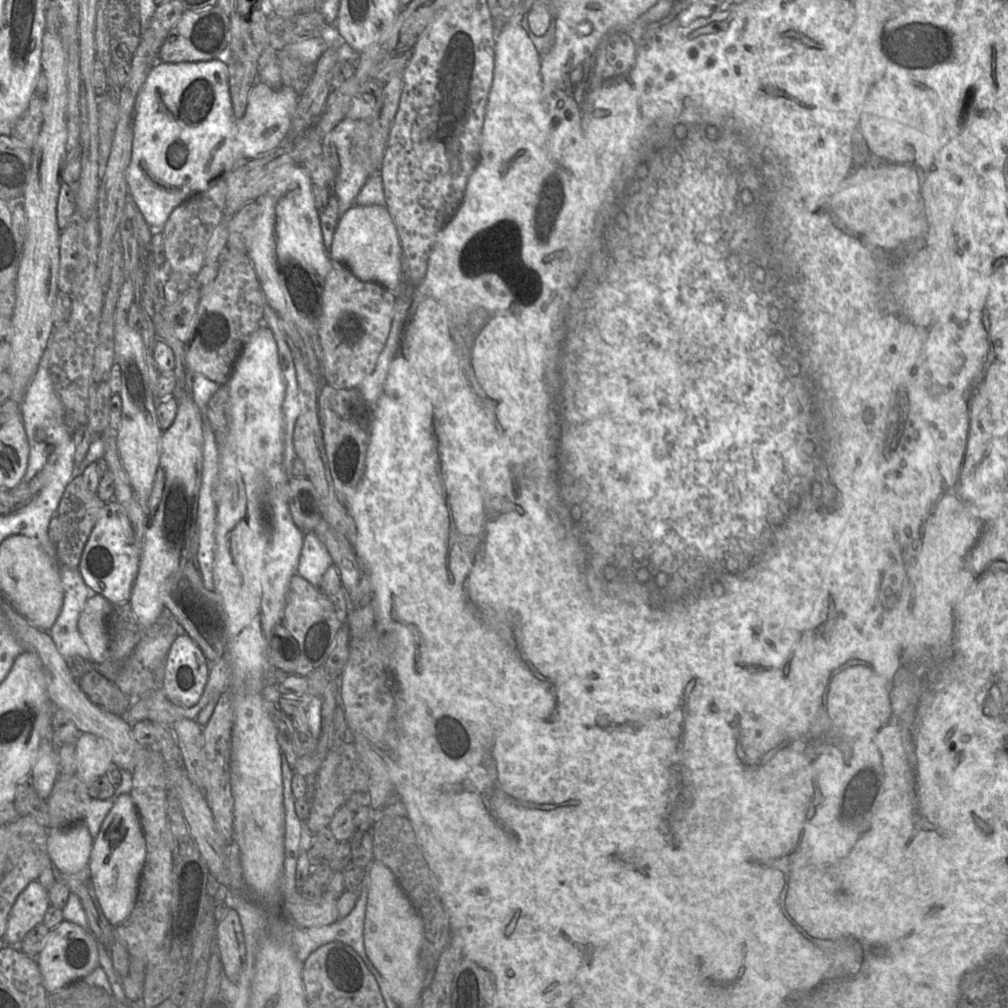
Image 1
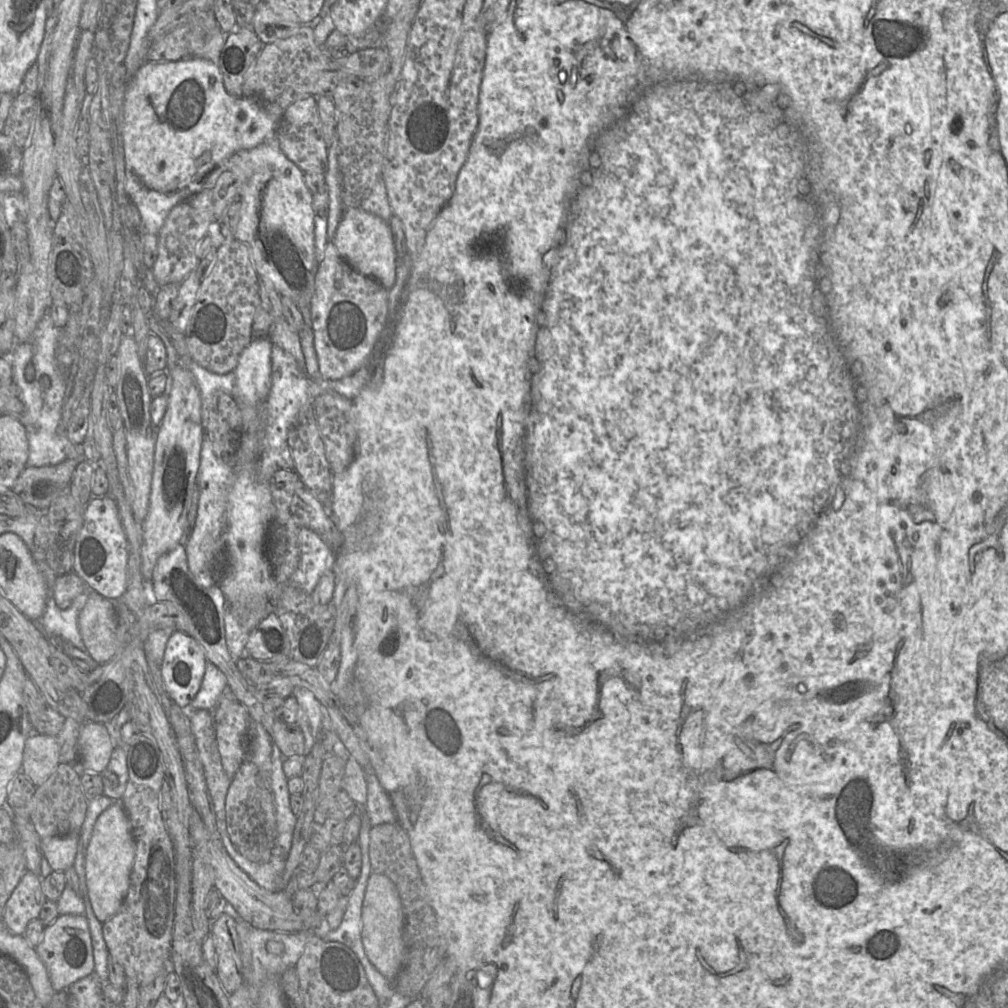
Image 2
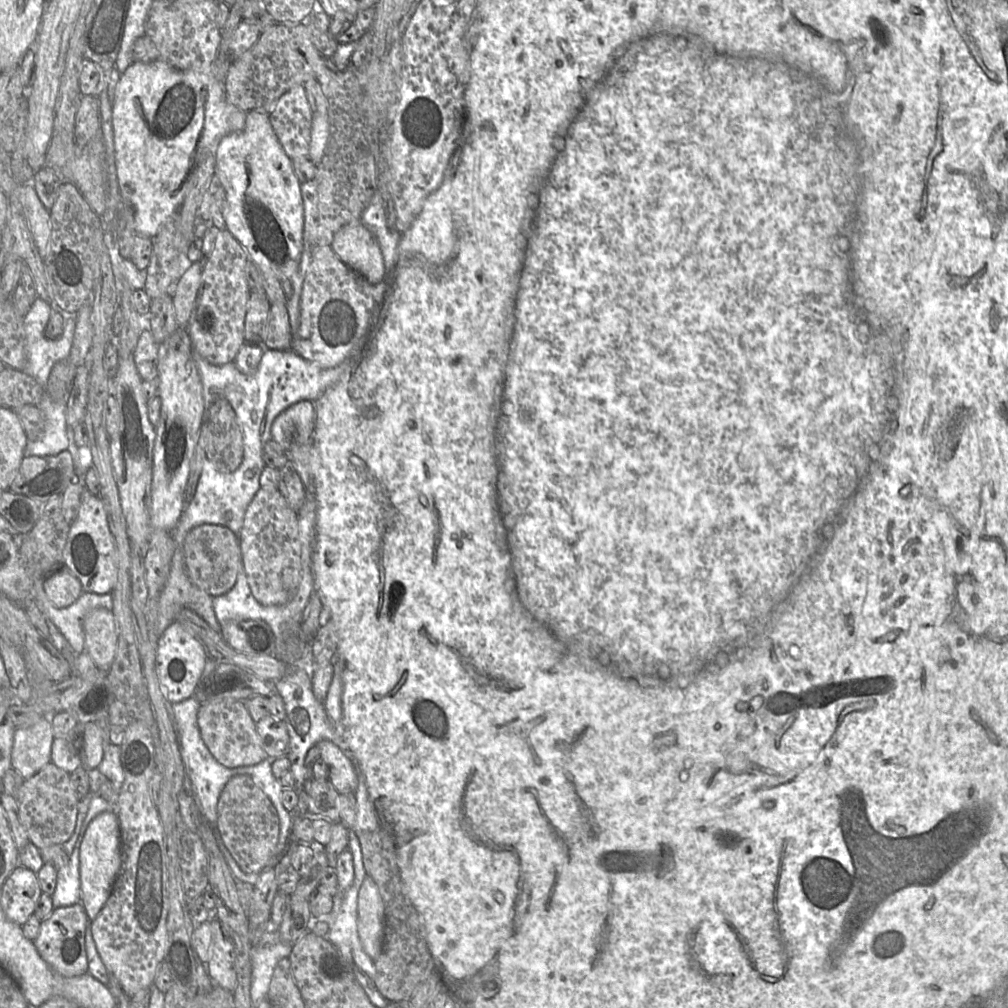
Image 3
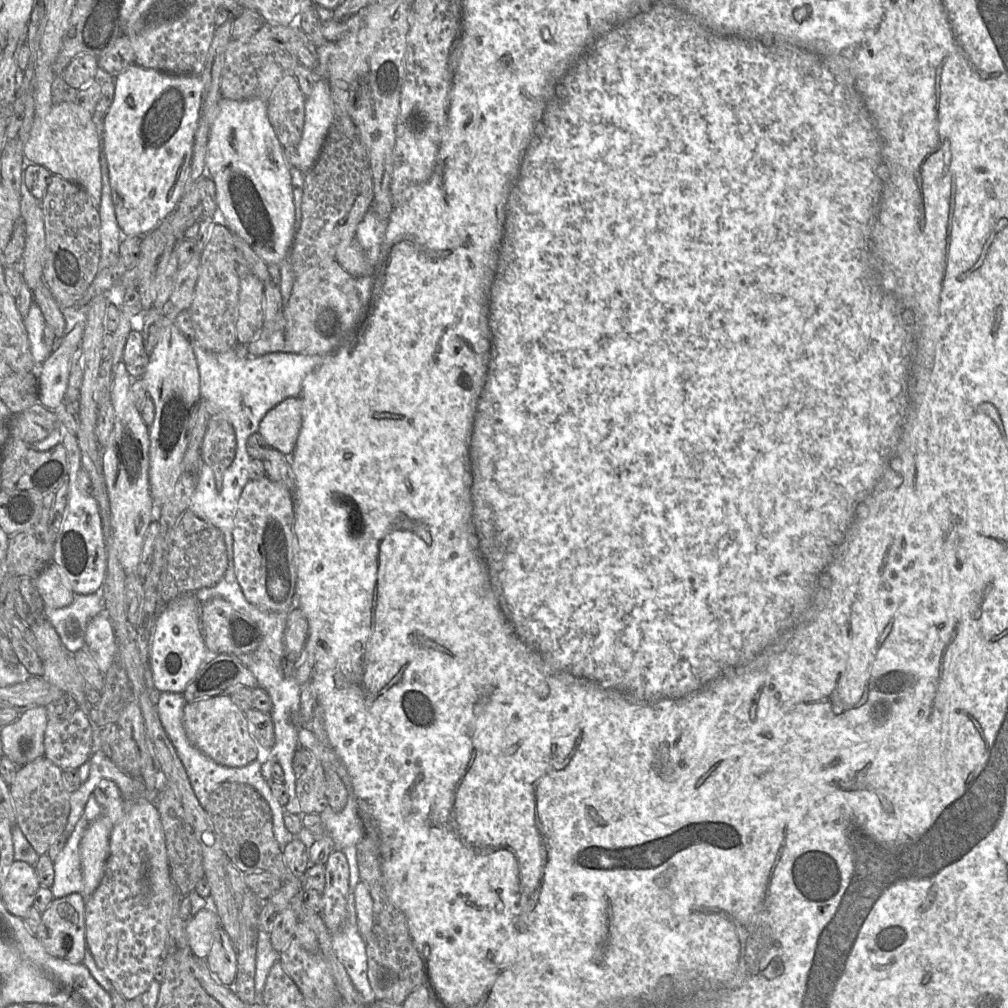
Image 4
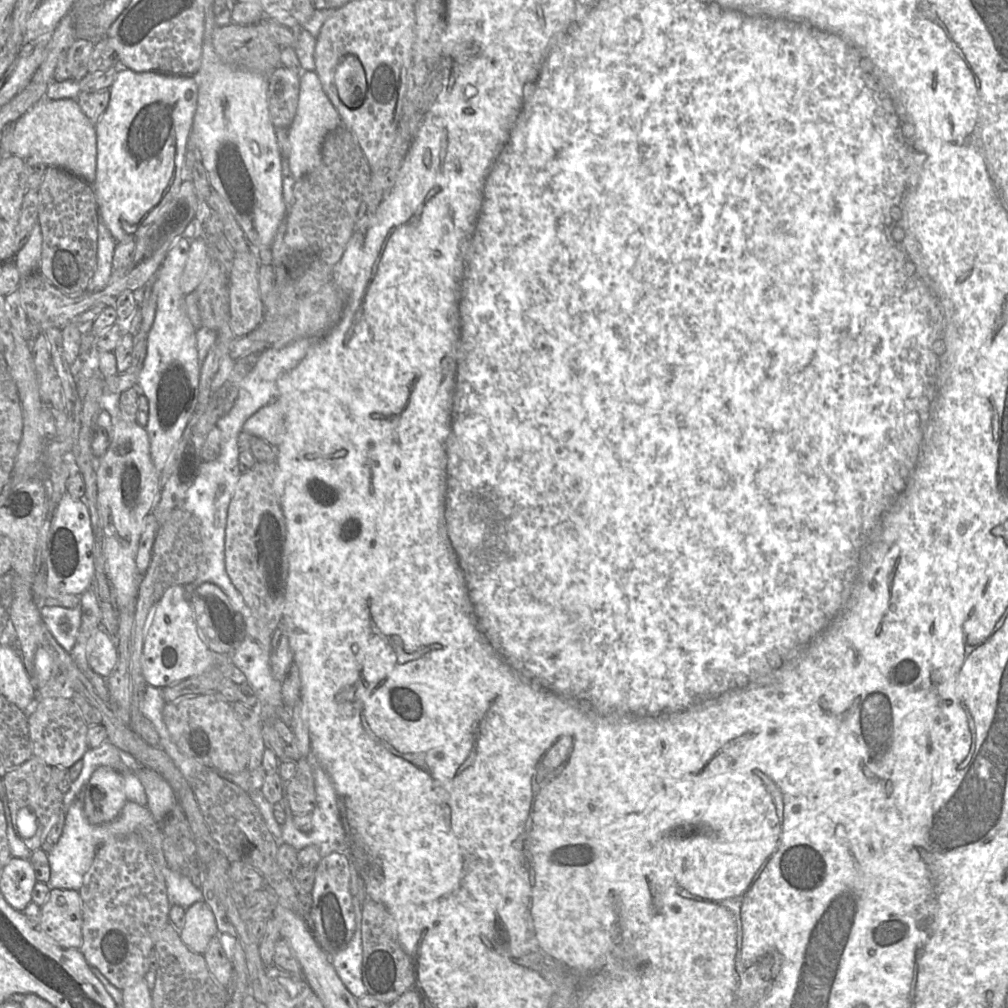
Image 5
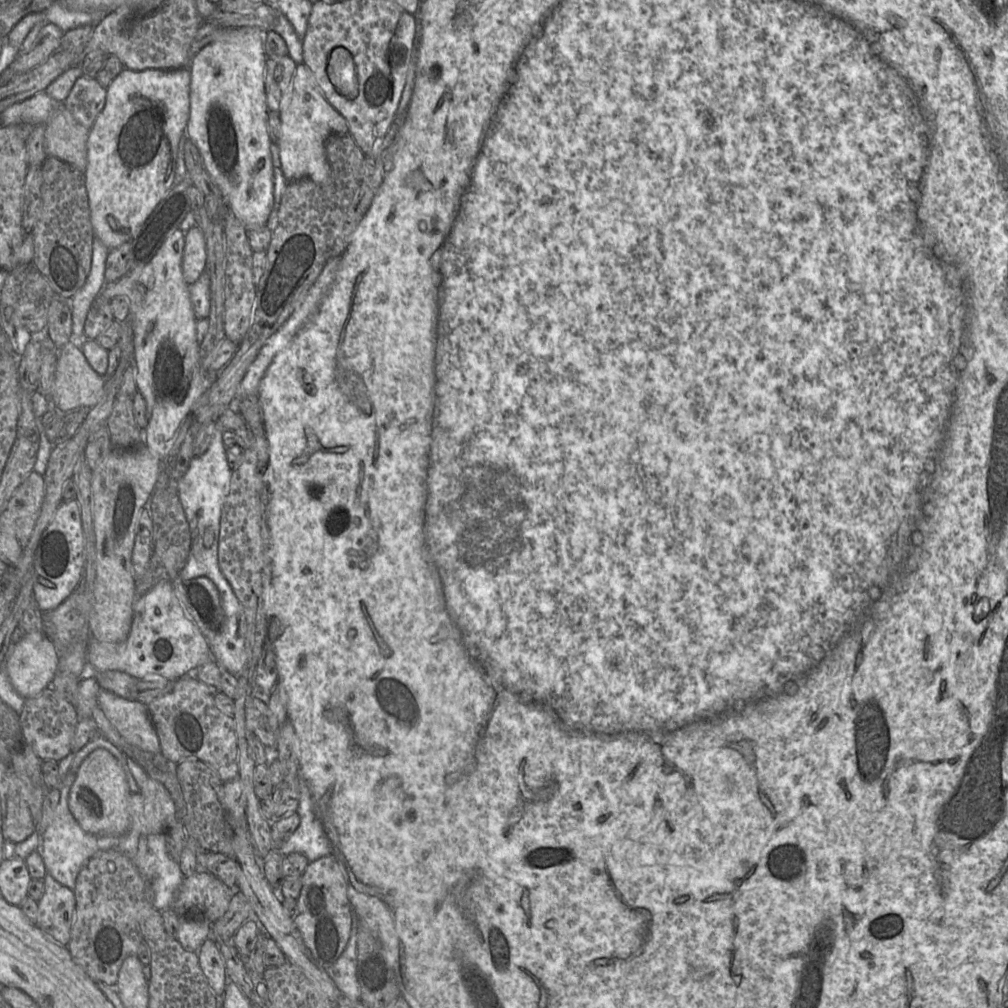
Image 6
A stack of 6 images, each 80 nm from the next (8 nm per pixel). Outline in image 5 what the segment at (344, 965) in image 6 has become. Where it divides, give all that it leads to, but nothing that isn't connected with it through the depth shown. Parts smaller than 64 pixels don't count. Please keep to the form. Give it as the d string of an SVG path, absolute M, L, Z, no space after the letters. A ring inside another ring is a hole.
M361 926L360 928L355 927L353 936L347 946L330 957L330 963L339 979L356 999L368 994L362 976Z

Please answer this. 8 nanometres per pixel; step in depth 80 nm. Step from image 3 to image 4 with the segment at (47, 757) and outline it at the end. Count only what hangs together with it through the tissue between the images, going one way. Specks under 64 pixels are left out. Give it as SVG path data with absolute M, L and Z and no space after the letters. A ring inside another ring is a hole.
M44 707L23 710L17 721L2 727L3 754L18 766L43 757L47 722L48 713Z

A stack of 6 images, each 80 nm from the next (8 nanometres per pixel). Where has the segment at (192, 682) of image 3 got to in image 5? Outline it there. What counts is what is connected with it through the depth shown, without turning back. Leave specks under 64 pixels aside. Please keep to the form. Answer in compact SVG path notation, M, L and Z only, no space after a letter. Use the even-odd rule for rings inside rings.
M173 586L168 589L149 612L144 625L142 671L147 683L157 688L163 688L183 681L200 674L207 667L213 665L217 655L222 654L211 650L199 632L185 587Z

